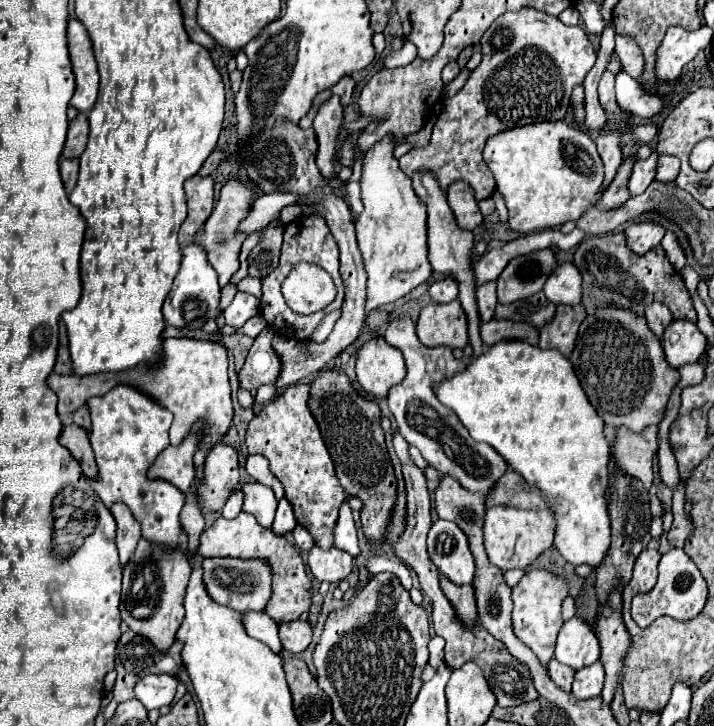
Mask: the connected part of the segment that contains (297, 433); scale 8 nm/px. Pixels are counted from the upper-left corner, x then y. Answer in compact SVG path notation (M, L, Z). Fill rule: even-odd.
M303 382L287 386L249 422L245 442L249 454L263 454L269 460L271 472L283 484L285 498L293 504L297 522L311 532L319 548L329 550L333 548L337 510L345 498L345 490L335 476L333 460L321 438L319 424L307 406L309 390L309 384Z

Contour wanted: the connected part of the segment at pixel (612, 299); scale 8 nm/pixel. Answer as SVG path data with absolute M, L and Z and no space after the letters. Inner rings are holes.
M623 232L591 236L575 248L575 262L583 276L583 304L587 308L587 314L595 314L601 308L615 306L635 310L637 316L643 316L649 304L661 302L671 310L673 320L697 322L693 298L685 288L679 270L671 266L661 246L651 248L647 254L639 256L627 246L627 238Z

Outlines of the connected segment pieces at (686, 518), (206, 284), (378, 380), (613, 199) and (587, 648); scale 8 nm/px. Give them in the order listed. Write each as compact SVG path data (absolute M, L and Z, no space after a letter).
M679 481L677 490L673 494L673 526L667 534L667 540L671 546L677 546L677 548L683 548L685 546L685 540L687 536L693 532L693 520L691 520L691 514L685 512L685 481Z
M189 244L183 250L183 260L181 260L181 270L175 276L173 288L163 304L163 316L169 326L175 326L179 330L201 330L207 320L217 320L221 316L219 308L219 298L221 298L221 286L217 282L217 272L209 266L205 252L197 244Z
M373 336L359 348L355 370L363 392L381 400L387 398L393 386L401 384L405 376L405 360L383 336Z
M633 156L627 158L627 160L619 166L619 172L617 172L615 180L609 184L609 188L605 190L605 194L603 194L601 202L599 202L599 208L601 208L601 210L619 208L619 206L623 206L623 204L629 200L627 180L629 180L629 174L631 174L631 166L633 166Z
M579 616L567 620L557 636L555 658L573 670L595 664L599 660L599 642L593 628Z

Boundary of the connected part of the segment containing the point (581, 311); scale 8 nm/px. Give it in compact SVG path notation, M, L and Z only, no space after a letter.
M559 304L553 320L541 328L539 348L555 348L569 358L575 348L577 330L583 320L585 320L585 308L582 304L577 306Z

